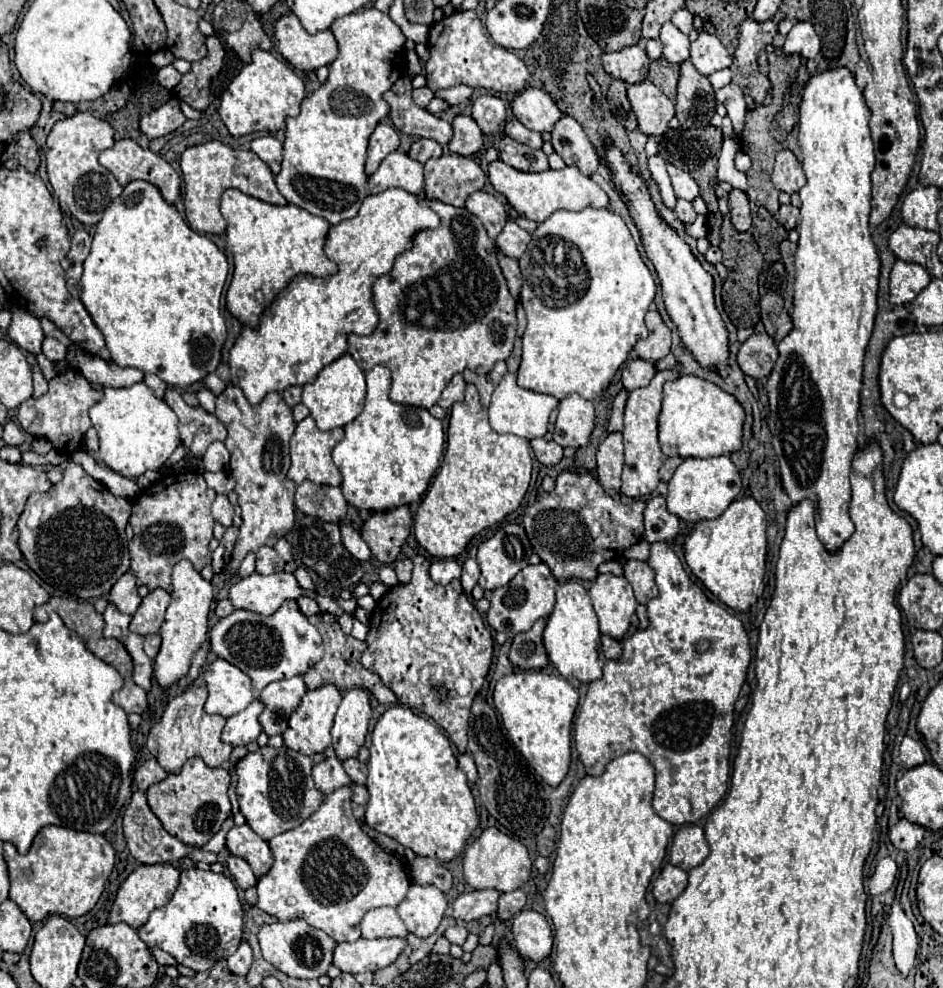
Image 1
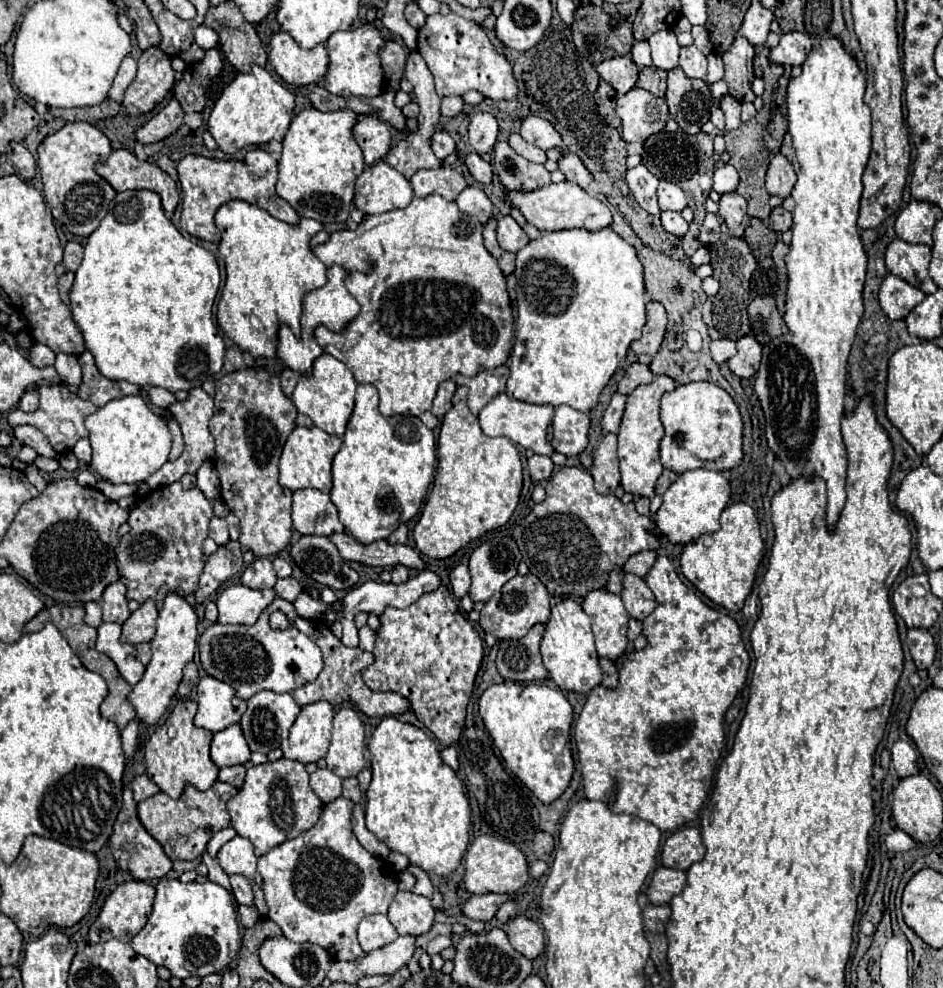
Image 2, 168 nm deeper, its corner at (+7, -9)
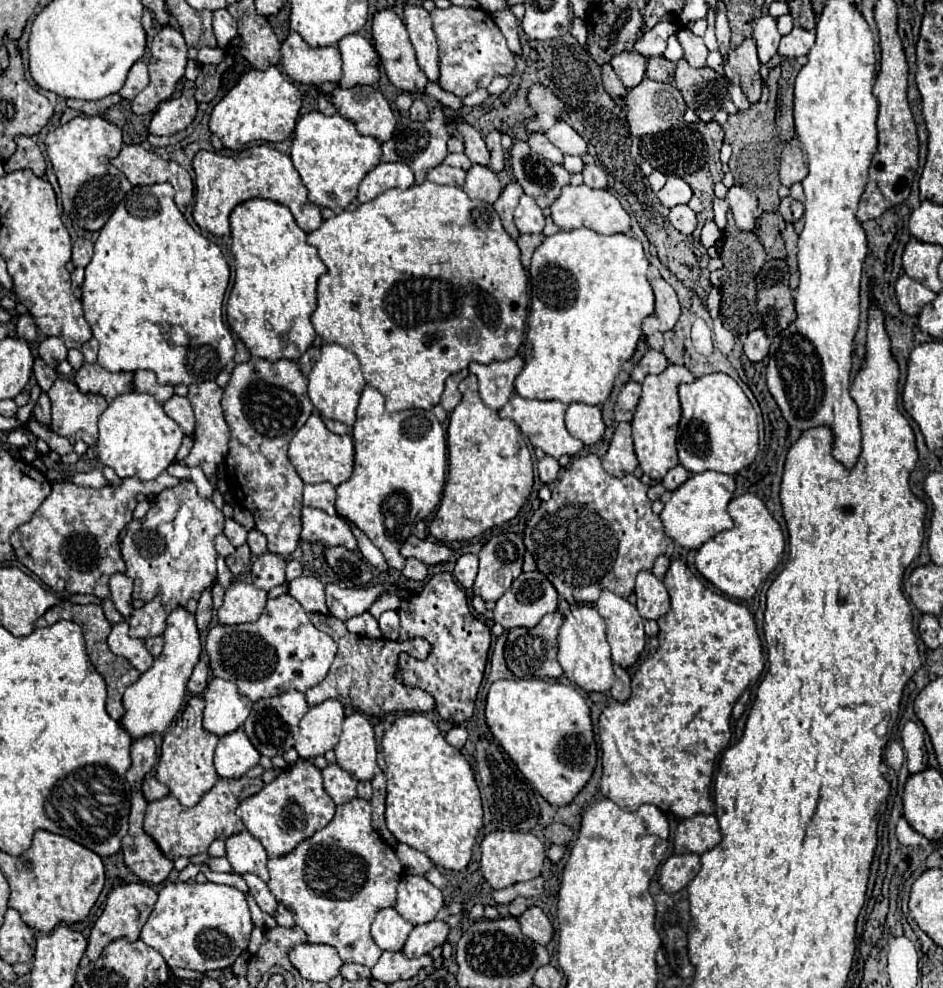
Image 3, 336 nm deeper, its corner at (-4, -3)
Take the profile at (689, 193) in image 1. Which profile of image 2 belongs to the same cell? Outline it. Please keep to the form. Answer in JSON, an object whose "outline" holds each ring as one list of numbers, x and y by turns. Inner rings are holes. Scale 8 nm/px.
{"outline":[[661,180,661,182,659,182,657,198,659,198,659,208,661,208,661,210,681,212,681,210,687,206,687,196,685,196,685,192,683,192,677,184,667,182,667,180]]}

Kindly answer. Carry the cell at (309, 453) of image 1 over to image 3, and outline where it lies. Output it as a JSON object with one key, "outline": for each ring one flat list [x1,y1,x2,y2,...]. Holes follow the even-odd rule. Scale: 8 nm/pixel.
{"outline":[[312,414,308,418,308,422,298,430,298,434,292,438,290,442,290,450,288,450,290,462,294,464,298,476,306,482,306,484,318,484,318,482,330,482,334,486,346,482,352,474,352,462,354,462,354,446,352,446,352,436,348,434,334,434,330,432,324,422,320,420,320,416]]}

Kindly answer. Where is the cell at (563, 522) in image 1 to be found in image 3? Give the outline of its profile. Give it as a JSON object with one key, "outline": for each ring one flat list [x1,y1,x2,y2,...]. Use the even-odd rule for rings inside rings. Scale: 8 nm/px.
{"outline":[[586,454,568,466,552,488,552,498,542,502,534,512,524,528,524,544,534,556,538,570,554,584,566,602,596,602,604,588,626,598,634,590,634,578,640,570,652,570,652,564,660,554,674,554,674,540,666,536,660,516,652,512,652,502,648,500,646,490,648,486,636,476,628,474,622,480,614,478,602,468,598,456]]}

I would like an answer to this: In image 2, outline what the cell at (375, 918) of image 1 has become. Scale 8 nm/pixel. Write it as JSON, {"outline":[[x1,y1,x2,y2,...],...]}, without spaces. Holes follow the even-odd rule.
{"outline":[[385,914,365,916,359,924,359,944,365,952,379,950,389,942,393,942,397,936,399,936,397,930,393,928,393,924,387,920]]}

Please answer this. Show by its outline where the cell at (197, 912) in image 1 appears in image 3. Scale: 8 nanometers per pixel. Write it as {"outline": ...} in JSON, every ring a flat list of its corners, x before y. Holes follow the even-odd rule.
{"outline":[[166,882,158,892,158,900,148,922,142,928,140,940,158,950,170,968,190,968,196,972,222,970,248,948,254,924,244,894,226,884,188,884]]}

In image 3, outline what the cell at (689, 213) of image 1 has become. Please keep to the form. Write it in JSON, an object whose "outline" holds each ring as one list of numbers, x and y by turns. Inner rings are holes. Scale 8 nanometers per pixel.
{"outline":[[674,206,674,208,670,208,668,218,670,218,670,224,678,232,682,232,686,236,690,236,694,232,694,228,696,228,696,214,688,206]]}

